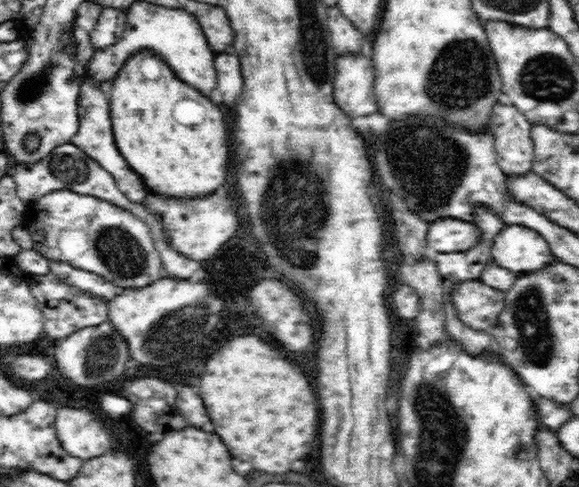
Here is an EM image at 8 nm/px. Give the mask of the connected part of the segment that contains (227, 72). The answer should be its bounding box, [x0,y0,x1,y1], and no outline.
[215,55,243,105]

